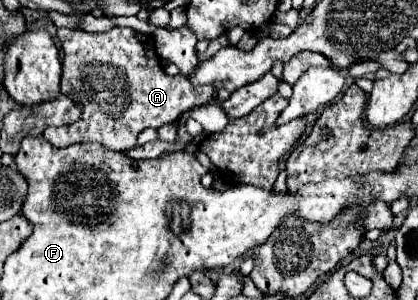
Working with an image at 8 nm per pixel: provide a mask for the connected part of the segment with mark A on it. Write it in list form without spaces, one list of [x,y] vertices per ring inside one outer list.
[[[114,27],[106,33],[88,33],[84,29],[58,29],[58,39],[64,49],[64,61],[62,61],[62,83],[60,89],[64,93],[70,93],[70,97],[76,97],[76,105],[82,105],[84,113],[80,121],[66,125],[62,129],[48,127],[44,131],[44,137],[56,145],[56,147],[68,147],[74,143],[84,141],[96,141],[102,143],[110,151],[126,151],[130,147],[136,147],[136,137],[146,129],[154,127],[158,129],[164,123],[174,123],[180,113],[184,113],[190,107],[206,105],[214,95],[216,89],[212,85],[202,85],[192,89],[188,81],[184,81],[182,75],[170,77],[164,73],[160,65],[160,57],[156,49],[146,49],[146,41],[138,41],[136,36],[149,36],[148,34],[133,31],[130,27]]]

